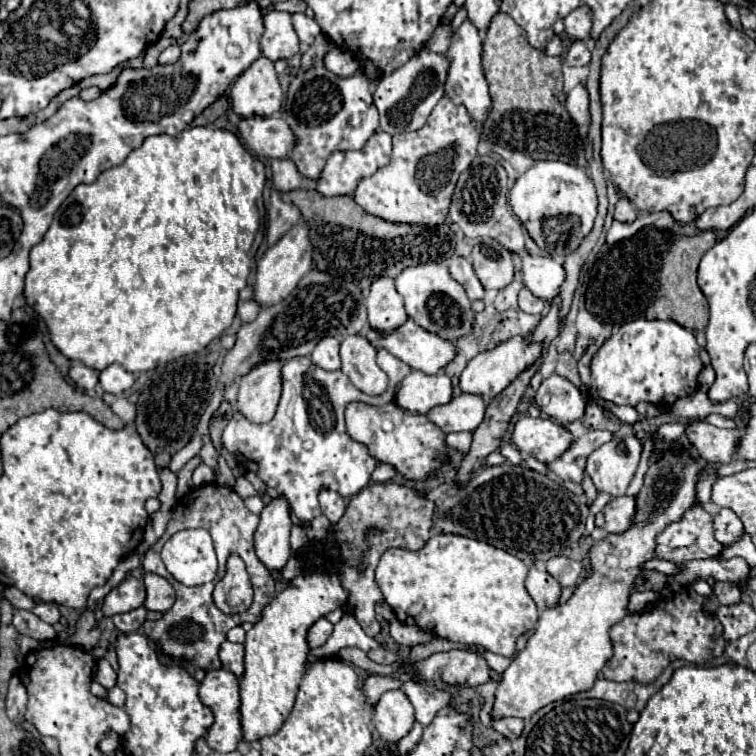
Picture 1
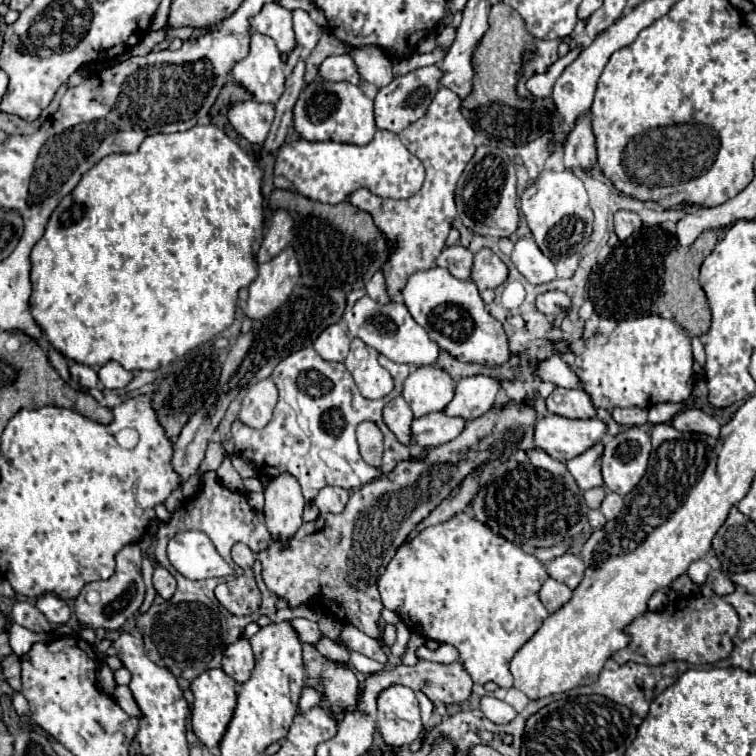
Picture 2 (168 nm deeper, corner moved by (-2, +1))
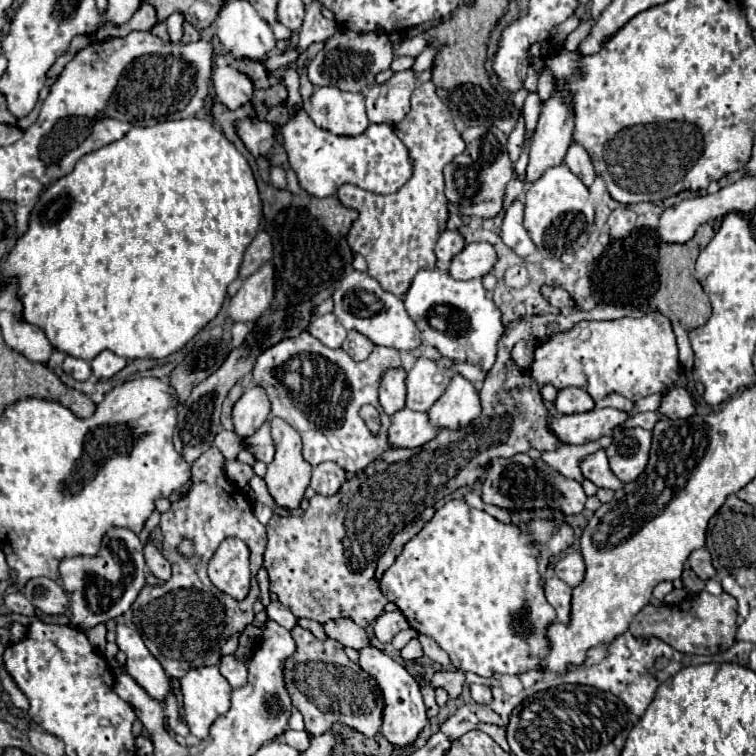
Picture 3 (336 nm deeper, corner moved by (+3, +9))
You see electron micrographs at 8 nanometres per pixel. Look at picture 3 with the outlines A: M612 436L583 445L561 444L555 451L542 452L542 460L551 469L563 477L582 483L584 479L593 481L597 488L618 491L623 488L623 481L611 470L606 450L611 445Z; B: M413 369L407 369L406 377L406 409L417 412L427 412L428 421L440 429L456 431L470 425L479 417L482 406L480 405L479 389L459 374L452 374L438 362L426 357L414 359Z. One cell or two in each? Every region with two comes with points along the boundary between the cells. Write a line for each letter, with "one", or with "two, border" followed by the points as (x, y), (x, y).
A: two, border (605, 450), (600, 448), (587, 456), (579, 464), (582, 475), (585, 478)
B: two, border (453, 375), (446, 389), (434, 401), (428, 411)

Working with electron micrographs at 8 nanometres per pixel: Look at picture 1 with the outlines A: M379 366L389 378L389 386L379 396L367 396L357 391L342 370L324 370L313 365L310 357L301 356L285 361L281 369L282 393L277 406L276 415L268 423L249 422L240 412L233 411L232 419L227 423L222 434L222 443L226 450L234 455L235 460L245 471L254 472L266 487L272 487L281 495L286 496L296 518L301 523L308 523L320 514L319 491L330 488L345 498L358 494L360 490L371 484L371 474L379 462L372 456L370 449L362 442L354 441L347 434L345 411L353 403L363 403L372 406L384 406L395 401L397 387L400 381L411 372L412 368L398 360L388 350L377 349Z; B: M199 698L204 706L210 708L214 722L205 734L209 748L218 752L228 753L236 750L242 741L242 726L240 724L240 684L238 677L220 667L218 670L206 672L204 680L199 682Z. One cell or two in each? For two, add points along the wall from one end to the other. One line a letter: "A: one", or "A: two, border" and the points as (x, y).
A: one
B: one

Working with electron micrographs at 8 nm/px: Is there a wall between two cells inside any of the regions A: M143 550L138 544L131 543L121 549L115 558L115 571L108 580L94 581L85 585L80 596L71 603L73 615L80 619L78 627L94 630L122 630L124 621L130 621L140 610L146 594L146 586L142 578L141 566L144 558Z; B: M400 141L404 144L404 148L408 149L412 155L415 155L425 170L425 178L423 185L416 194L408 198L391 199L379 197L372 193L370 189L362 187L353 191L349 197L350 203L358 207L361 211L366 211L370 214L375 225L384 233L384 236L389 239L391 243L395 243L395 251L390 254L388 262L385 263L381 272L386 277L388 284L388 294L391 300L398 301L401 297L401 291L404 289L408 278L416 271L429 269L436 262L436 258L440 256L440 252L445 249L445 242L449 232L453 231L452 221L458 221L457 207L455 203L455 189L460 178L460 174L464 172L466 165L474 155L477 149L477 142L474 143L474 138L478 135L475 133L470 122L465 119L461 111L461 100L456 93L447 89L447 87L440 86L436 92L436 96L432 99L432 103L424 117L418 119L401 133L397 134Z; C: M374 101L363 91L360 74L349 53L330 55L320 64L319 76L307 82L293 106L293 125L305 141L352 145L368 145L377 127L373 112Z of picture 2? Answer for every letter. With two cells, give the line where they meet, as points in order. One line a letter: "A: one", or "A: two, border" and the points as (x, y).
A: one
B: one
C: two, border (319, 76), (332, 81), (348, 80), (354, 84), (360, 83)

